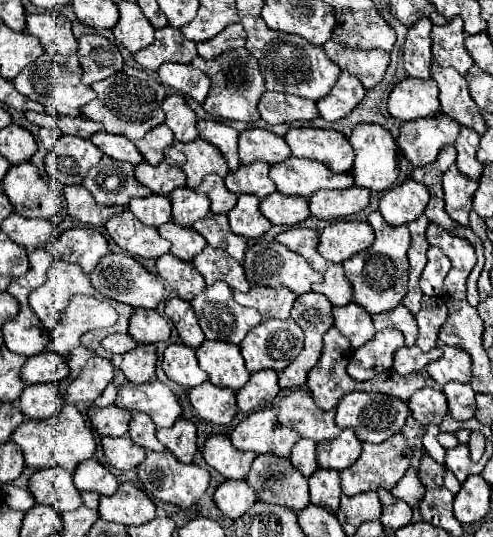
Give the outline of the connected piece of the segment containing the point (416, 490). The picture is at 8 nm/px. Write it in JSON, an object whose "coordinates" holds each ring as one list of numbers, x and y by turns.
{"coordinates":[[410,468,406,472,406,476,390,490,396,498,408,502,410,506,416,506,422,500,422,482,418,478,418,474]]}

